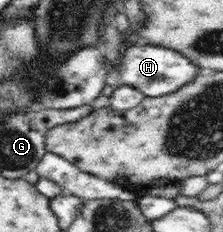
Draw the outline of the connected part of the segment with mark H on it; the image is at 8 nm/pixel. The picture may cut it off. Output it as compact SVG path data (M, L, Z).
M145 44L127 45L125 50L127 50L127 53L125 53L121 67L117 71L117 81L123 86L135 87L149 98L177 91L185 84L191 84L197 75L202 73L199 67L195 67L195 63L183 59L183 55L179 55L179 51Z

